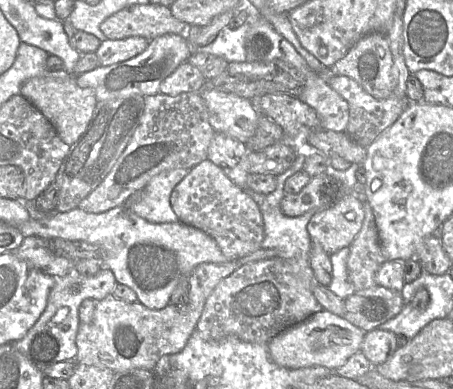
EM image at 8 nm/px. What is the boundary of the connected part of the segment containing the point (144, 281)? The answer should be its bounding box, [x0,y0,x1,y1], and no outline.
[17,206,227,309]

